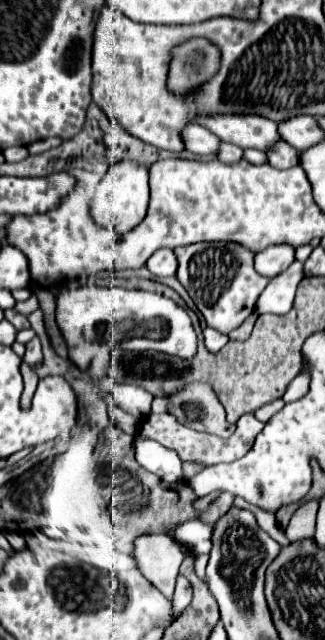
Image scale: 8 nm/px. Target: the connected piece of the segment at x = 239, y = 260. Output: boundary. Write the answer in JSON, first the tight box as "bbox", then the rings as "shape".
{"bbox":[174,243,270,335],"shape":[[[192,243],[176,247],[174,253],[178,257],[178,281],[194,299],[208,327],[224,335],[236,329],[254,311],[260,293],[270,281],[254,269],[256,253],[240,243]]]}

